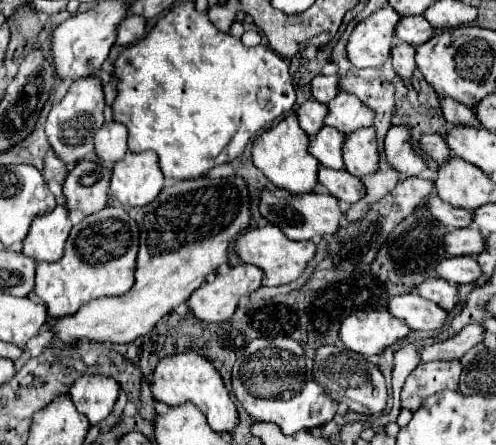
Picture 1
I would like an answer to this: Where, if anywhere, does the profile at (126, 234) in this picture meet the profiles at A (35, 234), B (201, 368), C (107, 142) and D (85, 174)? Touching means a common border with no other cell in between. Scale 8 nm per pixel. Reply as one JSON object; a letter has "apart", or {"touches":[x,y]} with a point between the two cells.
{"A":{"touches":[63,250]},"B":"apart","C":"apart","D":{"touches":[98,211]}}

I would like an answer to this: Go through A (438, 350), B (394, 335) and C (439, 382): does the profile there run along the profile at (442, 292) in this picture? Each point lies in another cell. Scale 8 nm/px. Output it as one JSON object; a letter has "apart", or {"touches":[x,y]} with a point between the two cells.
{"A":"apart","B":"apart","C":"apart"}

